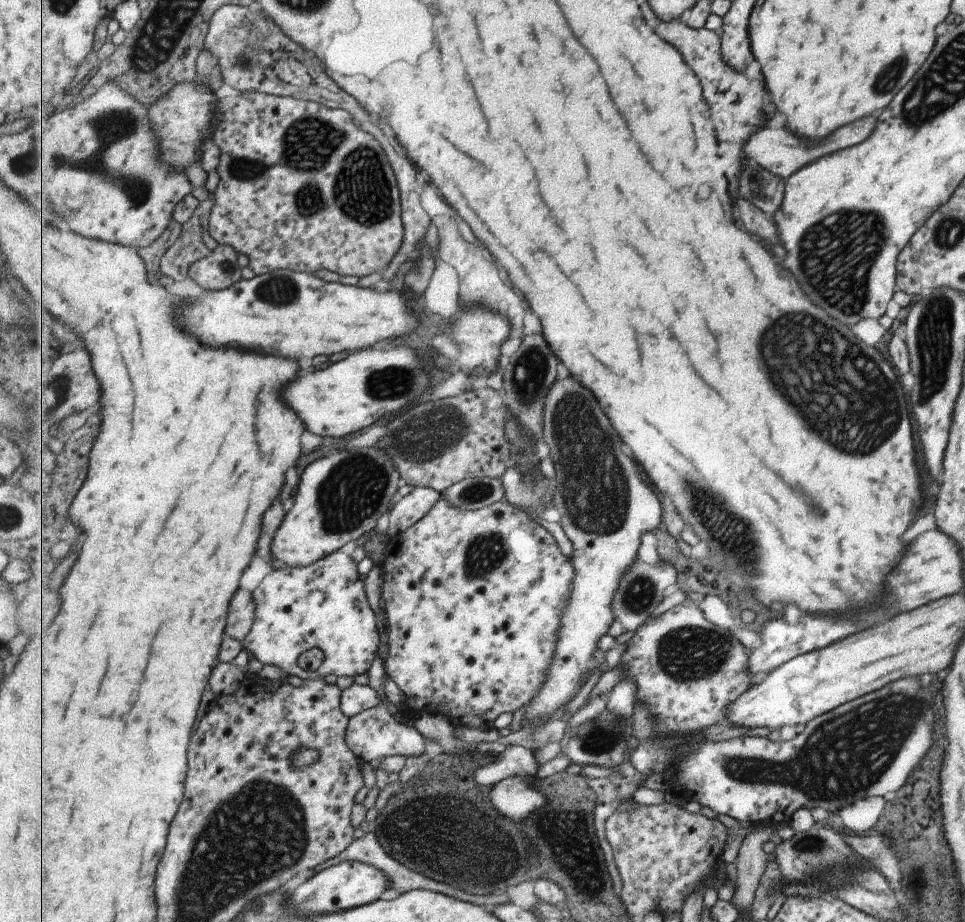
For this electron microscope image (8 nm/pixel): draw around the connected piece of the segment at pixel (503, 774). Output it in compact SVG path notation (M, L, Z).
M508 748L496 762L493 762L494 755L489 755L489 758L492 766L484 766L476 774L480 784L500 784L514 776L536 775L540 767L534 751L528 748Z

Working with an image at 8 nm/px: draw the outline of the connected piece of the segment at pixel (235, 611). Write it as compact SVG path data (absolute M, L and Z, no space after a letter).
M240 590L232 602L232 612L228 616L228 634L244 642L254 628L257 617L255 592Z

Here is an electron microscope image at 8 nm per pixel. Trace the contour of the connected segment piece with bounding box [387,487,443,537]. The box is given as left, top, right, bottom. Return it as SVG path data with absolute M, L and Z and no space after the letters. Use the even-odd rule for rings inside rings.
M432 487L414 489L396 505L392 516L389 516L387 528L389 535L393 537L404 534L420 520L424 520L442 500L442 495L443 493Z

